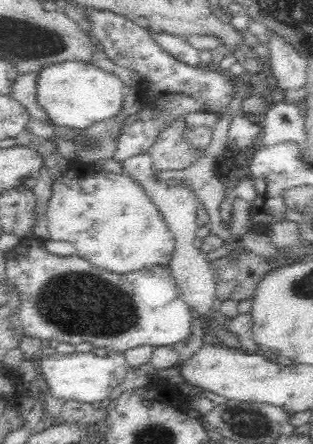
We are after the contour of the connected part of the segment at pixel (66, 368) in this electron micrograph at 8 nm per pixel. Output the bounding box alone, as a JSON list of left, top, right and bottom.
[41,348,129,405]

